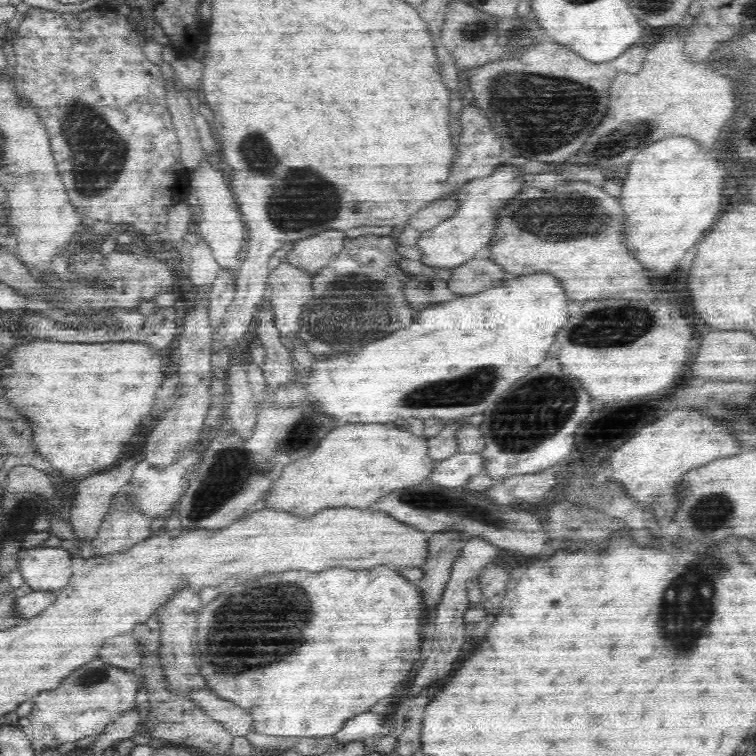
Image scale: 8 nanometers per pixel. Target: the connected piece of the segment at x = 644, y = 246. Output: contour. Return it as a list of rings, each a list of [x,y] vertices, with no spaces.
[[[664,138],[644,148],[628,166],[628,176],[622,180],[622,244],[632,258],[650,272],[672,272],[680,258],[694,246],[700,232],[708,230],[720,212],[720,192],[724,186],[724,164],[716,156],[700,154],[700,148],[688,138]]]

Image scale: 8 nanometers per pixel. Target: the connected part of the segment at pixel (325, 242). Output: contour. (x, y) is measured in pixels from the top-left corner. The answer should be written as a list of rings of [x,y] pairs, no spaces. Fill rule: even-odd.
[[[328,228],[318,233],[296,241],[292,250],[285,253],[288,262],[315,274],[344,248],[347,240],[345,230]]]

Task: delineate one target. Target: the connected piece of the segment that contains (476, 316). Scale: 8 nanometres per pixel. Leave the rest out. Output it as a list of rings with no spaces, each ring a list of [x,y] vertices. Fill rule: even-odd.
[[[529,274],[506,277],[500,284],[486,288],[472,296],[456,295],[452,300],[427,306],[418,311],[414,322],[406,328],[392,332],[380,340],[372,340],[360,348],[346,352],[330,352],[326,358],[314,356],[310,374],[300,374],[286,386],[265,388],[266,394],[252,398],[256,408],[262,410],[268,400],[272,410],[314,410],[342,424],[384,424],[394,420],[426,419],[430,417],[451,422],[464,421],[465,417],[480,414],[496,402],[496,398],[508,390],[520,376],[528,374],[538,362],[546,358],[548,344],[556,328],[562,328],[568,320],[566,296],[552,276]]]

